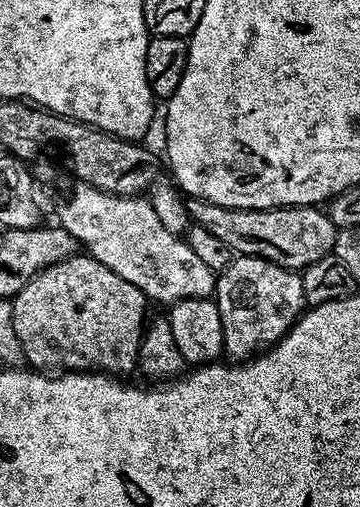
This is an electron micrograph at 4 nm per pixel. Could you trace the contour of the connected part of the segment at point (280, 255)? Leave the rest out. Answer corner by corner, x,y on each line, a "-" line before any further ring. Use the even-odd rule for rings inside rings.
185,198
185,207
196,225
207,228
211,236
223,240
237,256
271,260
288,270
302,271
333,253
337,226
328,213
317,206
277,206
274,210
236,210
211,204
202,198

